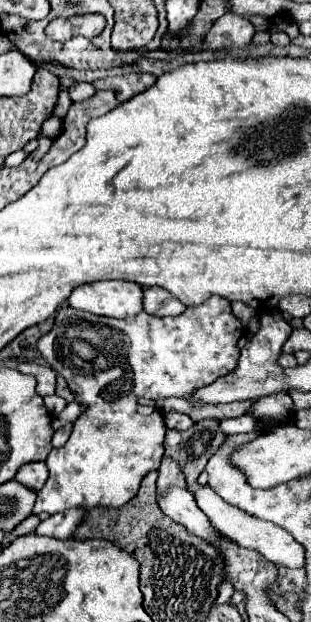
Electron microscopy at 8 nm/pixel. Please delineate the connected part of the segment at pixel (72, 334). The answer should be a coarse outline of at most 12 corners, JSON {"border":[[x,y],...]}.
{"border":[[63,306],[37,348],[87,410],[33,514],[119,508],[167,430],[139,398],[235,370],[241,320]]}

